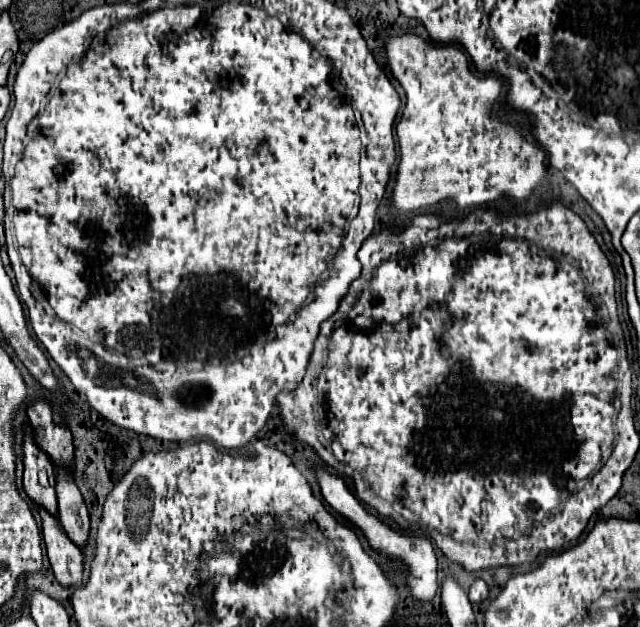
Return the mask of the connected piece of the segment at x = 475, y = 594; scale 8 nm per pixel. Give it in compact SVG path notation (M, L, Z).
M476 579L470 587L470 601L472 603L482 603L484 599L488 599L488 585L482 579Z

